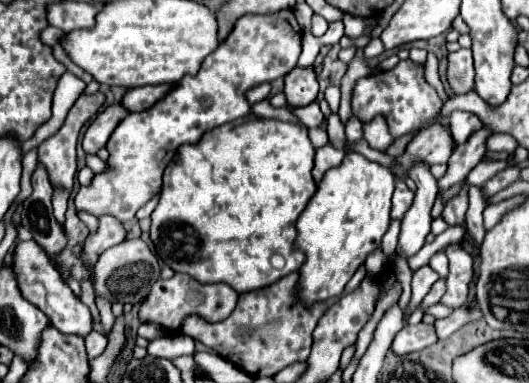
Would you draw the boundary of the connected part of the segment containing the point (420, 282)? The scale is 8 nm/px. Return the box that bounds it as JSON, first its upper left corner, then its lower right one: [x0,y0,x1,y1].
[404,266,440,322]

